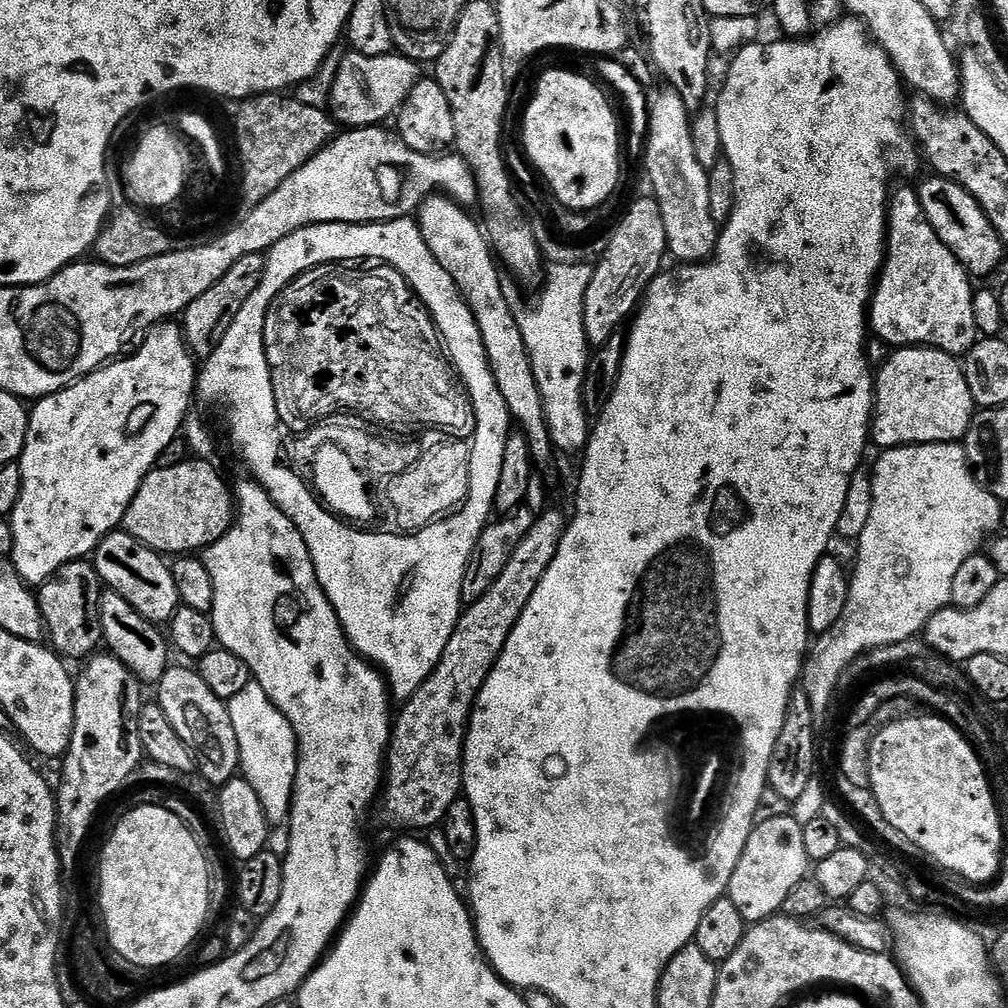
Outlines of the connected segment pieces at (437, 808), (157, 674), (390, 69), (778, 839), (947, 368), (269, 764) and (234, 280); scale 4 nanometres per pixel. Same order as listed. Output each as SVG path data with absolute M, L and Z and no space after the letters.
M553 506L536 516L534 526L530 526L526 538L518 542L518 550L514 550L510 562L506 562L506 570L494 578L494 586L490 586L482 598L461 611L454 634L450 634L450 642L446 642L446 650L430 678L418 686L410 699L403 701L401 708L404 709L395 713L392 739L388 741L386 753L386 775L382 781L384 816L390 823L400 828L432 828L435 824L437 827L443 821L446 810L450 810L455 800L461 799L464 787L464 736L468 732L468 720L472 716L476 696L482 690L490 670L496 665L496 659L502 654L506 638L518 622L526 602L530 602L542 574L546 574L556 553L556 546L568 527L568 521L569 517L563 516Z
M103 591L100 597L100 621L104 631L103 643L107 651L120 659L145 685L155 685L170 666L170 644L165 633L157 625L142 618L124 598L116 592Z
M349 51L336 68L332 89L328 92L327 111L337 125L345 129L370 128L385 123L384 119L395 117L400 103L408 97L410 90L422 78L421 65L408 56L389 54L367 56L361 52Z
M790 814L763 820L753 827L746 842L746 850L742 850L738 866L734 866L726 893L727 899L738 906L738 914L742 914L749 925L777 915L790 895L790 889L802 882L802 878L810 872L810 861L802 839L804 825L799 824Z
M900 346L895 349L889 355L888 360L885 361L884 364L879 365L878 371L874 376L874 403L872 405L872 423L870 425L870 440L873 445L877 444L877 449L883 450L885 448L901 448L902 446L906 446L907 444L954 444L960 441L963 441L964 435L968 433L970 430L970 422L972 421L973 416L976 415L978 409L976 403L974 402L974 398L970 394L970 386L966 386L966 378L964 377L964 370L961 364L961 361L957 359L955 356L951 356L950 354L946 354L945 352L939 352L937 348L926 348L923 346Z
M254 682L248 684L244 690L234 694L232 700L227 701L230 722L234 722L234 738L238 738L238 754L240 755L240 772L243 779L254 786L254 794L258 794L258 802L262 802L262 810L266 814L269 825L283 825L292 810L292 787L296 784L296 735L290 722L277 710L274 702L266 698L266 690Z
M263 252L246 254L246 258L234 262L234 266L230 266L230 270L226 270L226 274L222 274L222 278L218 278L218 282L210 286L210 290L198 294L198 298L194 298L194 302L190 302L190 306L184 308L182 331L184 340L188 343L188 350L193 357L207 358L216 349L218 342L222 342L230 322L234 322L238 310L246 306L246 298L250 298L250 294L258 290L260 276L264 273L265 259Z

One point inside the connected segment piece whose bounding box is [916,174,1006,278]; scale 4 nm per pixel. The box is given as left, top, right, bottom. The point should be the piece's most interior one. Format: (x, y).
(953, 213)

